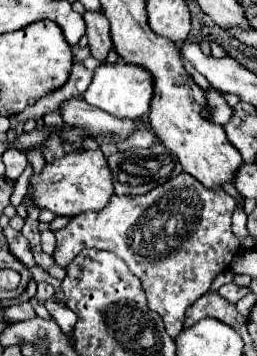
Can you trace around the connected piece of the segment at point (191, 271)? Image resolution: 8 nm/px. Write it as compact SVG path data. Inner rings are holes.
M181 173L167 183L159 185L157 189L149 191L147 195L139 197L119 197L113 195L111 203L101 211L87 211L71 219L71 223L59 231L55 231L57 237L57 249L53 253L59 267L67 267L81 251L83 247L95 247L101 251L111 251L117 257L121 257L131 273L139 277L143 291L147 295L147 305L151 311L159 313L159 317L165 323L165 329L171 339L175 339L183 329L185 311L189 305L193 305L201 295L207 293L211 281L229 269L233 263L233 257L241 251L239 239L231 231L231 215L235 211L235 199L225 193L223 189L211 191L203 187L195 177L189 173Z

